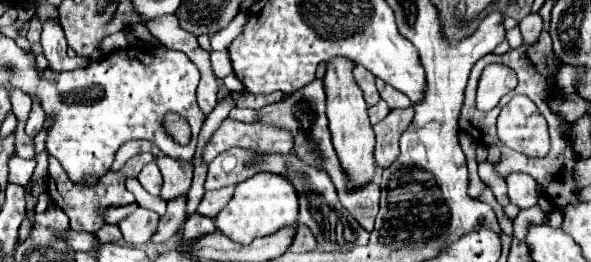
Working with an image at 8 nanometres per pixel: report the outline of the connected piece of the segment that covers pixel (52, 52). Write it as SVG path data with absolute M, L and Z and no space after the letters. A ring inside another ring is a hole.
M47 18L43 22L43 32L41 32L41 46L43 46L43 54L49 60L49 68L51 70L73 70L79 68L85 63L91 61L90 58L67 56L67 46L65 46L65 38L63 38L63 28L57 22L57 18Z

